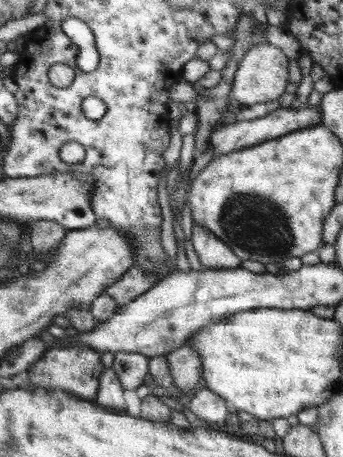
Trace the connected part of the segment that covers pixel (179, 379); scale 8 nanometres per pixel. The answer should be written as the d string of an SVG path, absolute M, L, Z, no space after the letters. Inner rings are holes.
M186 342L169 354L165 354L165 358L173 379L173 387L180 389L184 394L192 391L203 372L199 353Z

